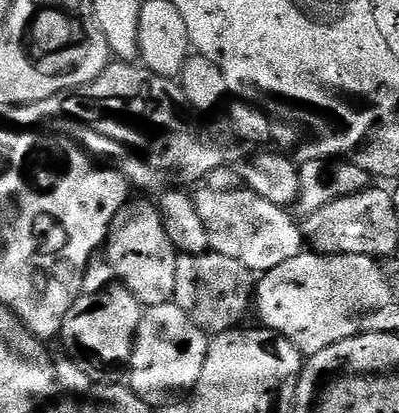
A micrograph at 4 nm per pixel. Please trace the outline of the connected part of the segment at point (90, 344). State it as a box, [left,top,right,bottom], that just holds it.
[59,285,142,367]

